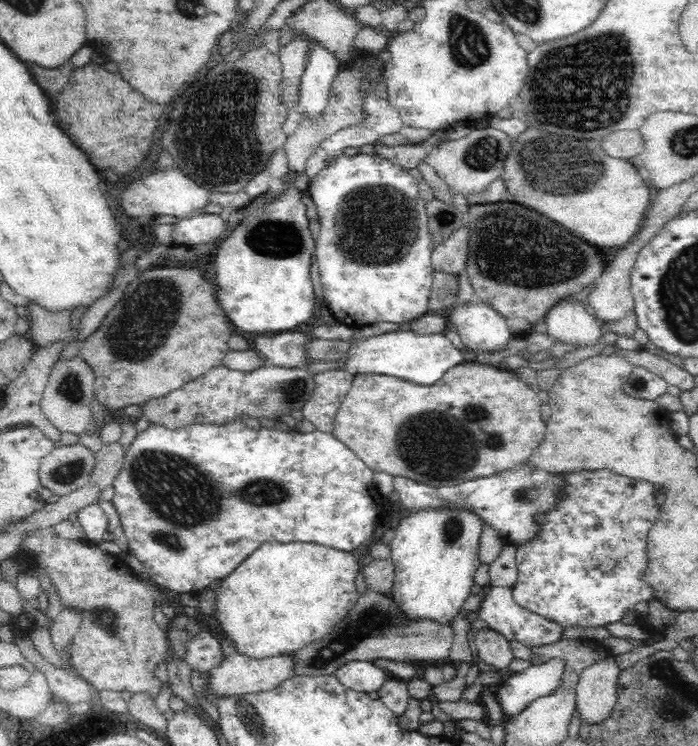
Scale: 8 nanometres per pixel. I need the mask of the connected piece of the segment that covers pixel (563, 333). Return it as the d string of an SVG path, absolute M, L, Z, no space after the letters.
M562 298L548 308L544 317L547 334L563 343L580 344L581 349L596 343L602 334L601 326L585 300Z

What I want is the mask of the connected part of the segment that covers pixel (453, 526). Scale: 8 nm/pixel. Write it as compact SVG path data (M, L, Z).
M440 502L438 506L420 506L409 510L398 522L395 536L391 542L391 559L395 566L395 577L391 595L410 617L430 617L446 625L456 614L462 612L462 606L470 587L475 584L476 568L482 563L479 546L485 520L471 504L449 504Z

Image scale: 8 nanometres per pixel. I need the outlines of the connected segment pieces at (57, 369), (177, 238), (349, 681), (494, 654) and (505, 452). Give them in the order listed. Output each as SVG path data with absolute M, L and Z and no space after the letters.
M73 354L72 357L59 357L54 362L48 383L44 386L41 397L42 411L48 417L48 420L56 428L62 430L71 430L72 432L82 432L92 426L91 406L95 397L93 394L93 384L95 382L94 371L88 361L80 354Z
M196 213L192 216L182 217L173 224L173 241L175 244L196 246L200 243L221 239L226 232L226 221L219 214Z
M354 658L336 669L335 674L346 686L366 692L376 691L388 677L387 672L373 664L372 660Z
M491 626L474 630L473 634L478 650L477 658L495 666L501 672L507 671L514 657L510 640Z
M466 360L452 366L430 386L378 374L356 376L335 415L333 433L373 472L380 470L392 477L402 475L432 486L458 485L527 462L547 431L540 407L537 393L514 370L506 370L501 364Z

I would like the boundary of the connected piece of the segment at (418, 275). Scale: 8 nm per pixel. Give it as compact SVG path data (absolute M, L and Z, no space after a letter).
M357 153L353 156L340 155L334 162L331 162L326 168L316 173L309 182L308 189L311 191L313 201L317 206L321 227L316 241L316 262L318 262L318 272L322 290L326 297L328 308L339 320L339 324L346 324L351 327L362 327L374 322L409 322L430 312L428 310L428 298L430 295L430 285L432 284L431 252L433 238L431 237L428 221L428 211L426 201L422 199L419 193L418 183L404 167L392 164L386 158L376 154Z

